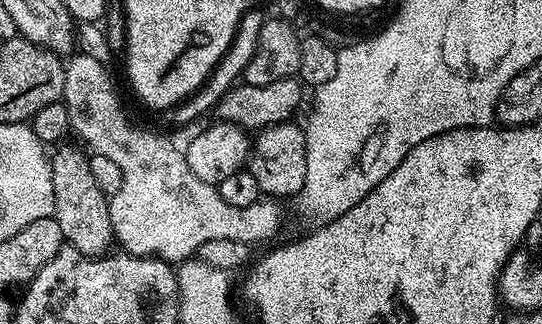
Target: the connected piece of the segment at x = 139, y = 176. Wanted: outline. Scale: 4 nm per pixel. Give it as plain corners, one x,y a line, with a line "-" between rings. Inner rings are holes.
82,55
70,56
65,65
63,100
69,112
72,132
78,133
93,153
107,155
107,159
119,163
123,183
119,191
115,191
109,197
109,210
113,236
116,244
124,252
136,257
157,257
161,261
184,263
194,255
200,254
203,243
211,243
211,239
235,239
253,247
256,246
256,241
269,241
280,231
281,209
276,200
262,199
251,203
251,207
231,207
231,203
226,203
223,195
219,195
217,186
203,183
203,179
199,179
195,171
191,171
180,148
176,149
163,134
152,133
151,130
136,125
125,114
107,70
109,69
104,64
96,62
95,59

